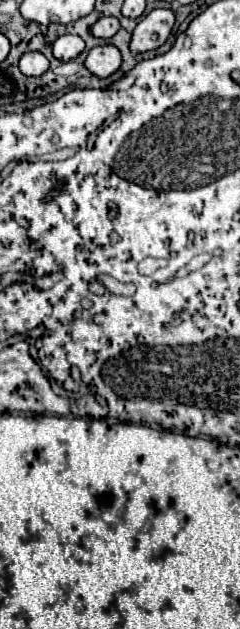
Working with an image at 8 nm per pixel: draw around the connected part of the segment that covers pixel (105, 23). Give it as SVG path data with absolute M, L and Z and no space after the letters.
M99 17L97 23L91 27L91 33L101 39L109 39L119 31L119 19L115 17Z

